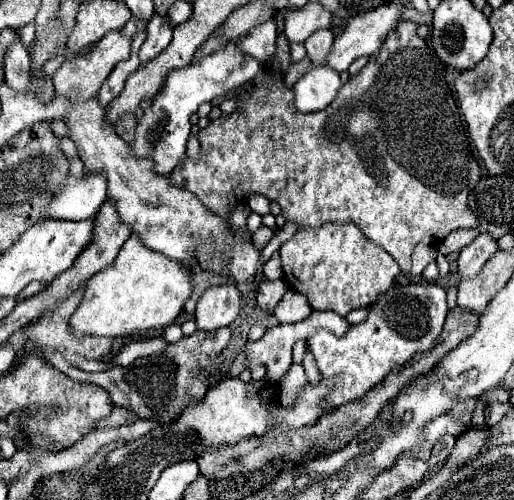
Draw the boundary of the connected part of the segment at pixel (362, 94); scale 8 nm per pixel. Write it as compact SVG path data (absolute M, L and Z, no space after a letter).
M400 20L398 26L386 36L380 52L370 56L368 64L356 76L352 76L338 90L338 96L334 98L334 102L326 110L320 110L320 112L308 112L308 114L296 112L294 92L292 92L292 88L288 88L284 84L284 76L276 76L272 68L264 66L258 72L258 76L252 82L246 82L244 90L238 94L238 102L242 106L228 116L220 116L218 120L212 120L208 124L208 128L200 130L200 134L198 134L200 144L202 144L200 160L196 162L196 160L186 158L182 164L178 164L174 168L174 172L170 174L170 182L194 192L206 208L210 208L212 212L216 212L224 220L230 218L230 206L234 204L234 200L244 200L248 194L258 192L258 194L264 194L268 200L278 202L282 208L282 216L290 222L296 222L298 228L320 228L322 224L328 224L328 222L354 222L368 240L376 242L380 248L384 248L398 262L402 274L410 274L410 268L412 268L410 254L412 254L416 244L420 244L420 242L438 244L440 240L444 240L444 236L448 236L448 232L452 232L456 228L474 228L476 226L476 216L470 212L466 200L468 200L468 194L472 192L472 188L480 180L480 166L474 160L474 156L466 144L462 128L460 128L460 136L454 134L454 130L458 132L458 128L456 128L456 122L452 120L454 116L452 116L450 106L448 106L448 100L454 96L452 96L448 82L446 82L446 66L440 62L436 52L426 44L426 40L422 40L416 34L416 28L418 28L418 24L414 24L412 20Z

